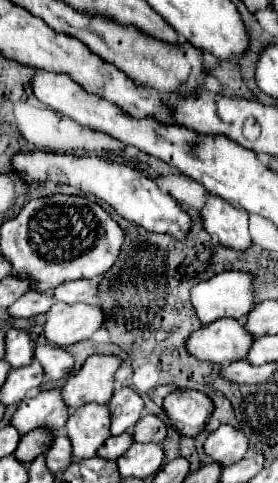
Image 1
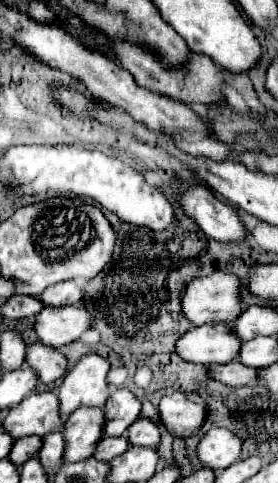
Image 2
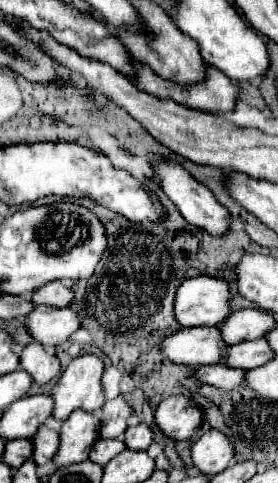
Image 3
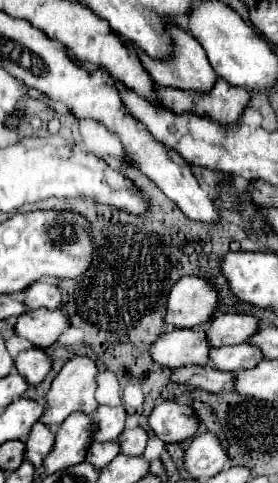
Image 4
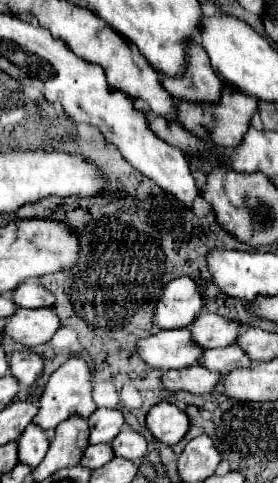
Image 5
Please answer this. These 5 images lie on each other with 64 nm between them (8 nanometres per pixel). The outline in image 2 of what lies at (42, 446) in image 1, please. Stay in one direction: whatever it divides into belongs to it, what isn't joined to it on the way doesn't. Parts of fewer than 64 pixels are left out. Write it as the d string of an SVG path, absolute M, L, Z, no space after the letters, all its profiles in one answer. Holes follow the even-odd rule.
M24 436L18 438L16 444L12 446L12 456L8 456L8 460L12 460L16 466L26 464L30 458L34 458L42 448L42 438L40 436Z

